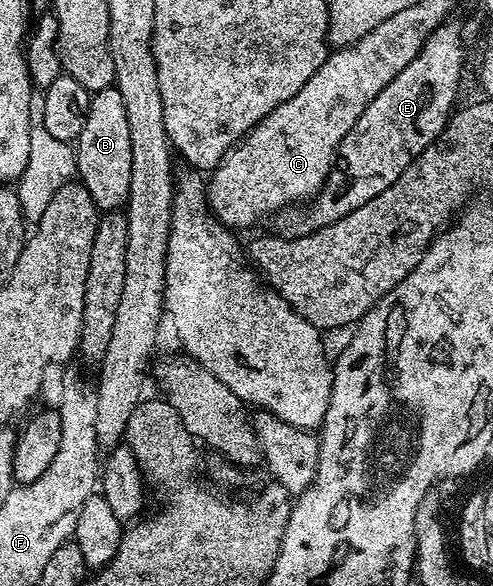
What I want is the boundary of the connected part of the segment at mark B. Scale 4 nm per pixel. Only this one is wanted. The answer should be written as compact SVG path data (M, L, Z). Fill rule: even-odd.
M112 87L91 94L89 115L85 115L85 127L81 127L81 135L73 148L78 180L89 191L95 206L100 211L122 210L127 204L133 175L133 147L129 119L125 119L125 103L121 103L118 89Z

